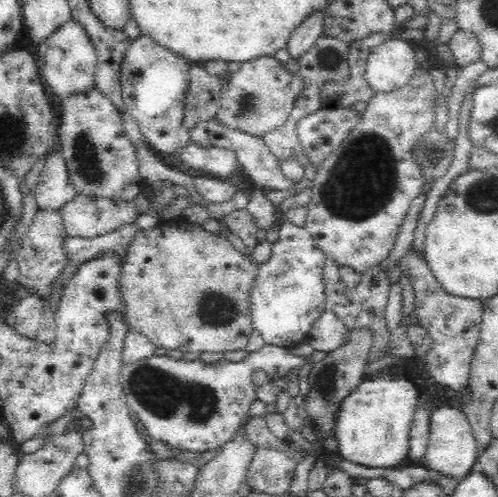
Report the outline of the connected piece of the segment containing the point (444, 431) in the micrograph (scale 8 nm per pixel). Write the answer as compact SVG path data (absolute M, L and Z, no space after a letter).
M444 404L432 412L430 420L429 439L422 456L422 464L429 470L438 472L444 478L462 480L467 474L477 469L481 453L480 443L472 431L466 412L460 408Z

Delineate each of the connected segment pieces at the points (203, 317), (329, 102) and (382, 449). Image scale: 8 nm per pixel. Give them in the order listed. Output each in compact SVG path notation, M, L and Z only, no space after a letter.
M161 221L154 228L135 227L124 248L119 290L127 303L131 329L146 334L154 345L178 352L225 352L242 350L249 340L250 318L244 306L244 292L256 276L256 270L223 233L210 232L193 222Z
M378 29L348 43L345 77L325 80L318 85L318 109L342 110L353 107L356 102L367 101L372 94L363 84L364 62L374 48L384 45L388 39L386 32Z
M408 378L362 381L340 411L338 441L344 458L370 468L394 468L410 455L413 414L423 390Z

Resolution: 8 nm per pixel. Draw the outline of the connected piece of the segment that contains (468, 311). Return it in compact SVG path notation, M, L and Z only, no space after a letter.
M412 255L402 259L401 268L408 264L408 273L411 275L415 293L414 314L418 324L428 330L433 339L433 346L422 363L424 369L437 384L445 384L450 388L460 388L469 380L469 362L474 346L479 340L480 318L482 304L476 300L452 296L443 289L428 269L424 258L414 259Z

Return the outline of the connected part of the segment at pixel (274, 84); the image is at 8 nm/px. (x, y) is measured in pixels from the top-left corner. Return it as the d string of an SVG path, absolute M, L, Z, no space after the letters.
M271 57L256 58L253 61L242 63L240 70L230 75L230 80L221 91L221 107L216 117L226 126L260 136L269 130L275 129L281 122L284 122L286 113L294 100L299 87L299 78L296 74L288 74L280 69L280 63Z

